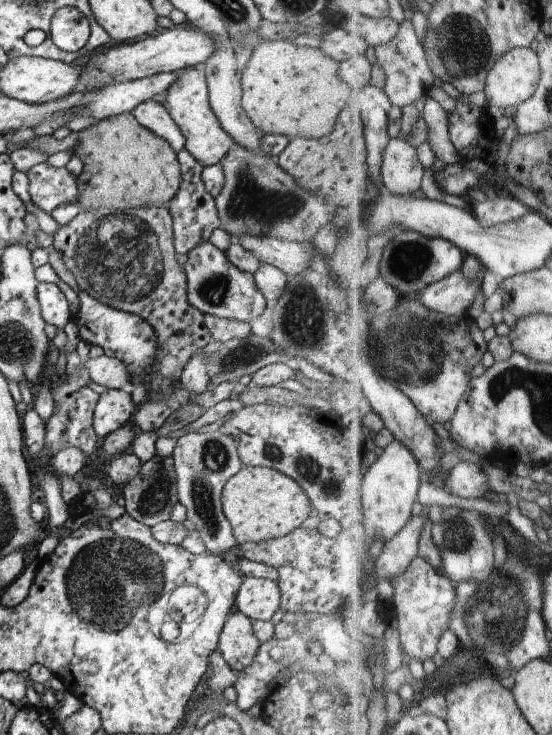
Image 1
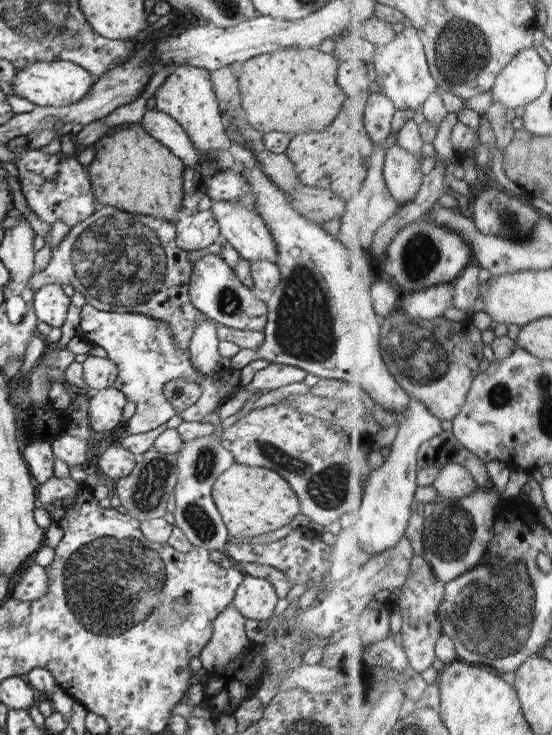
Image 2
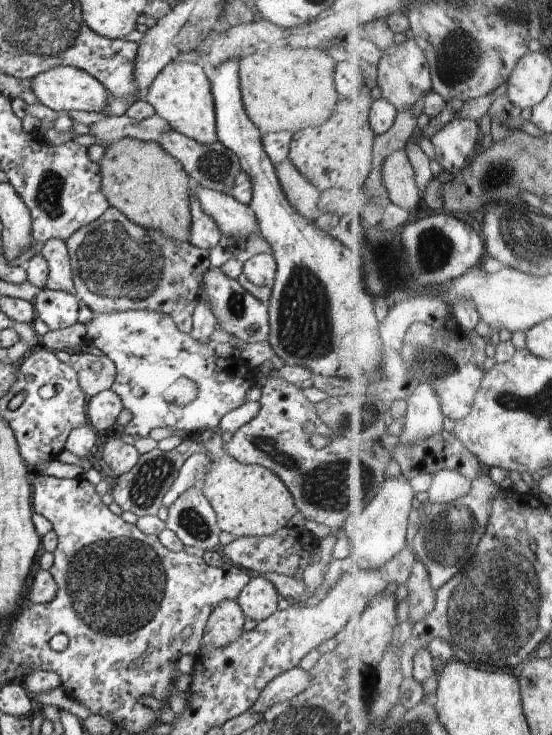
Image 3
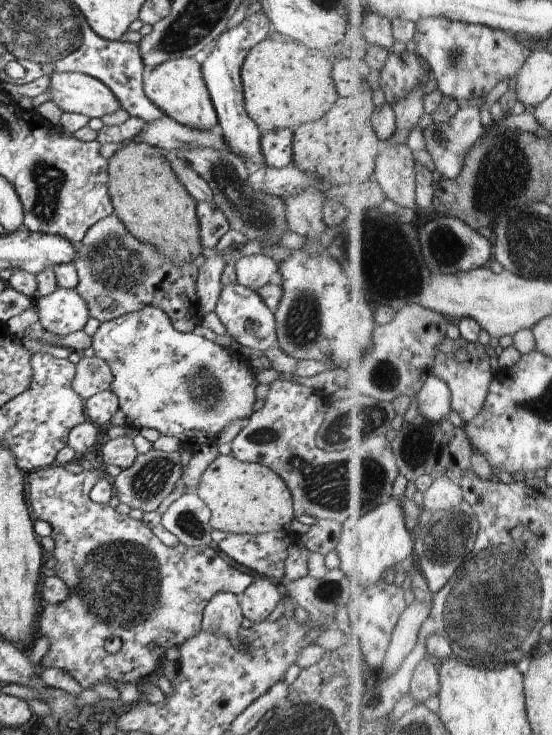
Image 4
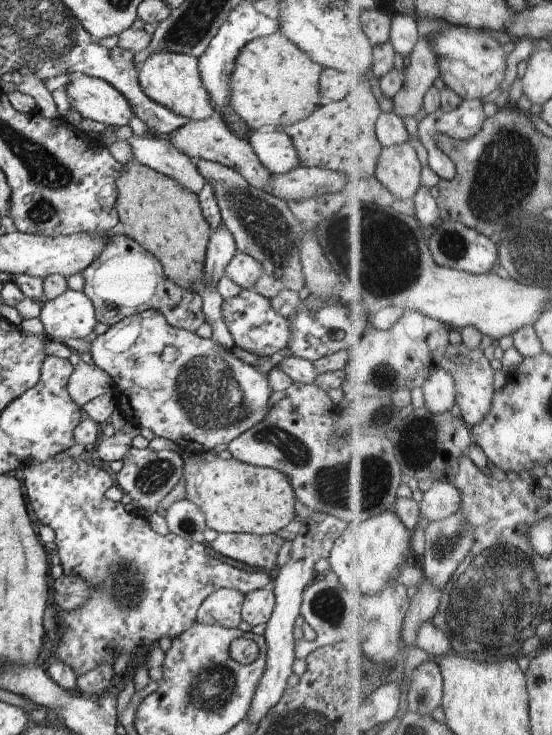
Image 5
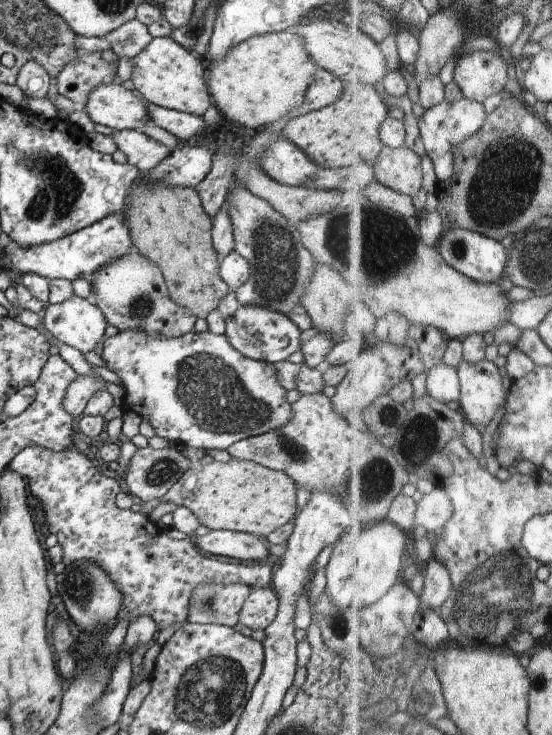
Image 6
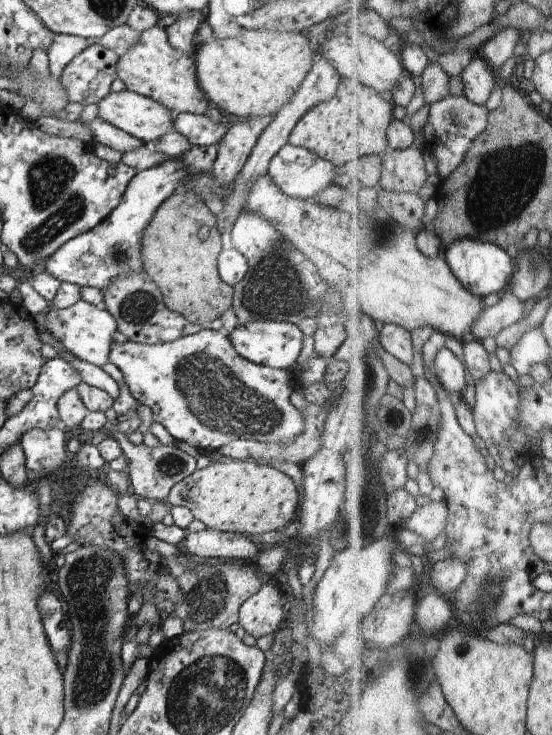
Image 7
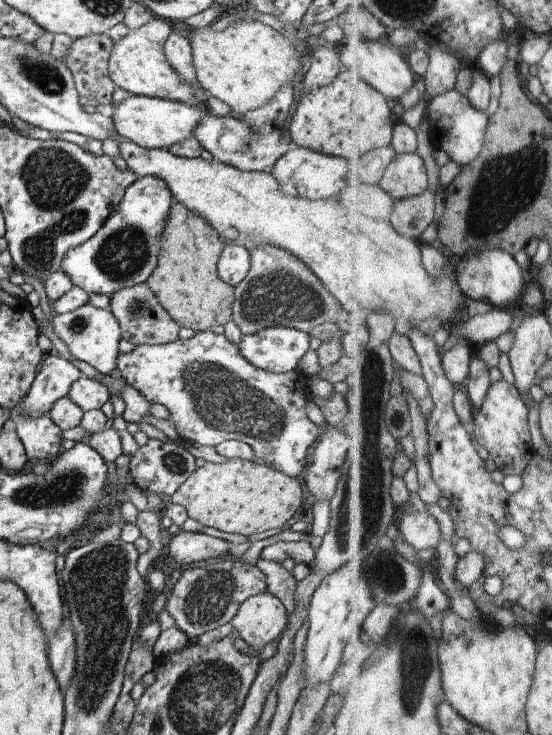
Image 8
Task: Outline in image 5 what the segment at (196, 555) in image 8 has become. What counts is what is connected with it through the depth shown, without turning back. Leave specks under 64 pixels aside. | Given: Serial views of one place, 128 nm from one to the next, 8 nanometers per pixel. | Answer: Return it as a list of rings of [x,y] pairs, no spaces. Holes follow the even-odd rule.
[[[220,533],[209,546],[225,558],[260,568],[268,573],[276,566],[276,558],[284,540],[276,533],[258,536],[248,533]]]

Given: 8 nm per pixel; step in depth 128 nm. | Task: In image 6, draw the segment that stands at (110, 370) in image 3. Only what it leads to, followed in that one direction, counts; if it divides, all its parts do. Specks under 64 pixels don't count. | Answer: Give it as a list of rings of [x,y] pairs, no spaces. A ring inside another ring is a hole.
[[[78,375],[77,380],[68,386],[64,396],[62,404],[64,411],[73,420],[76,420],[80,414],[84,413],[90,398],[104,388],[105,384],[102,378],[94,379],[93,377]]]

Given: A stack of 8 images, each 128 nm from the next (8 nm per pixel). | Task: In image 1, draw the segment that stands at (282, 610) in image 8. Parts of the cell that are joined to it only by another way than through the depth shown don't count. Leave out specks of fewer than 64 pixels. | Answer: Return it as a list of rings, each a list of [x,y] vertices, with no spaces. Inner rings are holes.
[[[244,577],[236,594],[234,610],[242,612],[248,619],[271,620],[279,609],[281,591],[276,581],[255,577]]]

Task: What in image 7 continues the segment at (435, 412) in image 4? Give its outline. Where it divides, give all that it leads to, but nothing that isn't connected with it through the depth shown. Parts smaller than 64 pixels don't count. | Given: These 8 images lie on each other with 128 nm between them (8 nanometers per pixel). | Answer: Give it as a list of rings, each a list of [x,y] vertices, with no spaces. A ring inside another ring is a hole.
[[[444,348],[437,359],[435,367],[440,383],[452,393],[462,393],[468,386],[468,364],[464,364],[458,354],[450,348]]]

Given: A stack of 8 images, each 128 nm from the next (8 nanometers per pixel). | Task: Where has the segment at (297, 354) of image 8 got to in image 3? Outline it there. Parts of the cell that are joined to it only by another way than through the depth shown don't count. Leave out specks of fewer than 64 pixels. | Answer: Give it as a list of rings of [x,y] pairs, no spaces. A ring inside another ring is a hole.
[[[212,266],[202,274],[202,284],[198,288],[198,297],[204,302],[208,302],[212,314],[216,316],[218,324],[226,332],[244,340],[244,342],[268,341],[270,315],[267,305],[252,296],[237,279],[226,276],[220,268]]]

